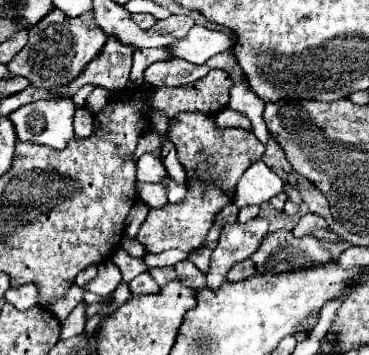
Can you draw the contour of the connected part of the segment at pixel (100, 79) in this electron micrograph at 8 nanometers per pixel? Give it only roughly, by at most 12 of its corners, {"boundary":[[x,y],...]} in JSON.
{"boundary":[[108,40],[64,98],[84,84],[110,92],[124,90],[134,48]]}

